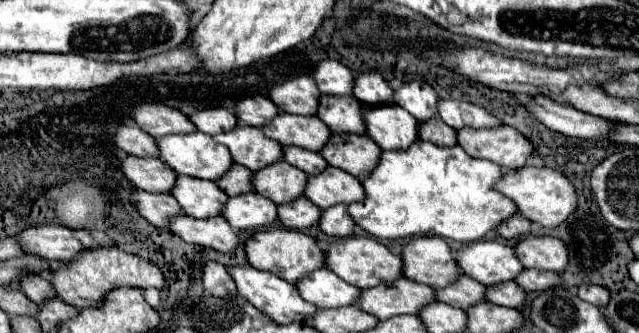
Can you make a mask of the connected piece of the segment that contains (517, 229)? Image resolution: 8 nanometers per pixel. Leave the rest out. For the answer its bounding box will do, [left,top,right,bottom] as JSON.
[496,215,532,239]

